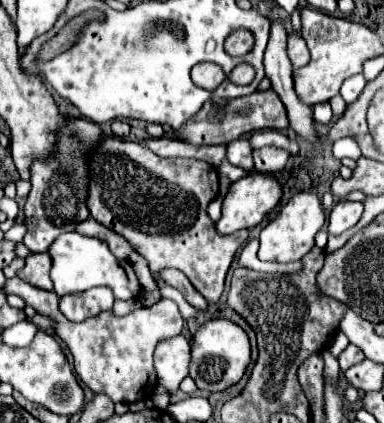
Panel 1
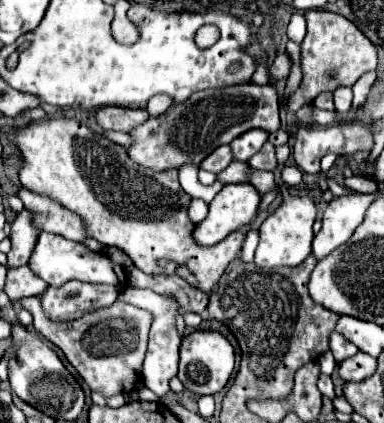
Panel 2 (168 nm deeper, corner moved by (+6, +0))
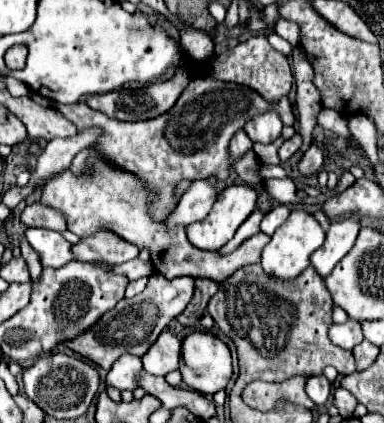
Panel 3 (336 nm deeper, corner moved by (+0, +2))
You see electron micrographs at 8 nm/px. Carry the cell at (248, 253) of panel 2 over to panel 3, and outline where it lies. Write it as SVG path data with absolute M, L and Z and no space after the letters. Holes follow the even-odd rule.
M275 206L273 210L267 212L267 216L261 222L261 232L267 236L273 236L273 232L287 220L289 208L287 206Z

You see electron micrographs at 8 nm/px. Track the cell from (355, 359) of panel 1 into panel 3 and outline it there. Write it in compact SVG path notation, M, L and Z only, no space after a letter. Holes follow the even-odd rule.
M349 320L345 324L333 324L329 328L329 338L331 338L331 342L335 342L335 346L345 348L345 350L353 350L355 344L363 342L359 322L355 322L355 320Z

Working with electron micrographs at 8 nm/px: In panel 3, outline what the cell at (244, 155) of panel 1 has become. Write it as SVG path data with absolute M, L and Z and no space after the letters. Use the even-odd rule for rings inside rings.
M275 112L261 114L259 118L253 118L247 122L245 132L251 138L251 142L273 142L281 136L281 120Z

